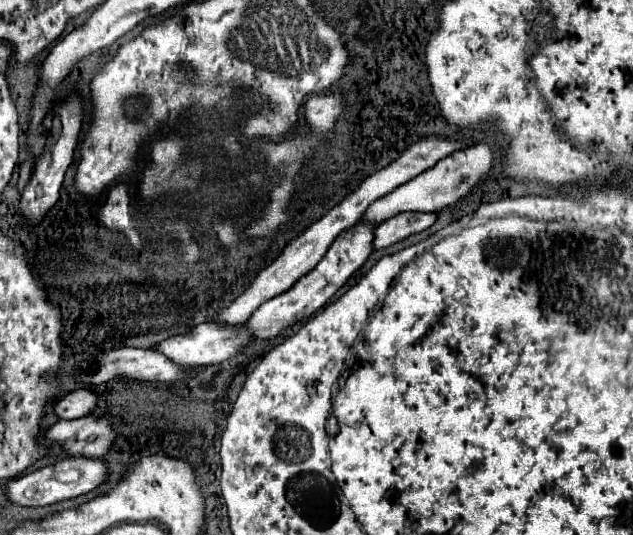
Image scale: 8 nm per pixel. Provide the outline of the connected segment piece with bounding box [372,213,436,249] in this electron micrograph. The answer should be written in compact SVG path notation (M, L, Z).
M402 213L390 217L386 223L380 223L374 231L374 249L384 249L396 241L402 241L414 233L428 229L436 221L434 213Z

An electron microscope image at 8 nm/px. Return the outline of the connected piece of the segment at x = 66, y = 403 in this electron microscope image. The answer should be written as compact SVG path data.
M76 389L56 399L52 407L58 419L78 419L78 417L88 415L94 409L94 405L96 405L96 395L92 391Z

